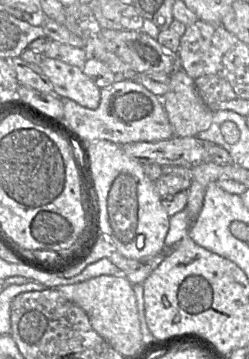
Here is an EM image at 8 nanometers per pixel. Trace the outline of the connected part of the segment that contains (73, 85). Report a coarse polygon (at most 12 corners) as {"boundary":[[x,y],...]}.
{"boundary":[[47,57],[53,94],[91,110],[101,89],[81,68]]}

